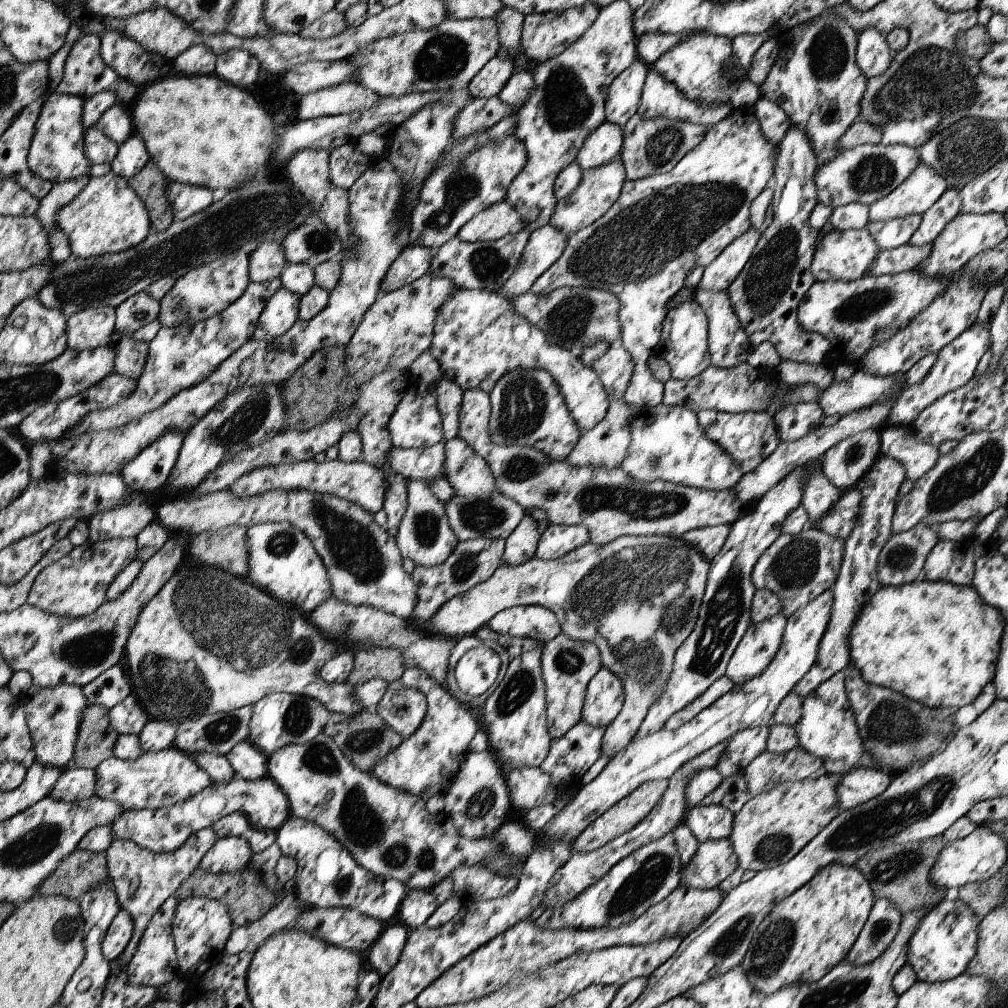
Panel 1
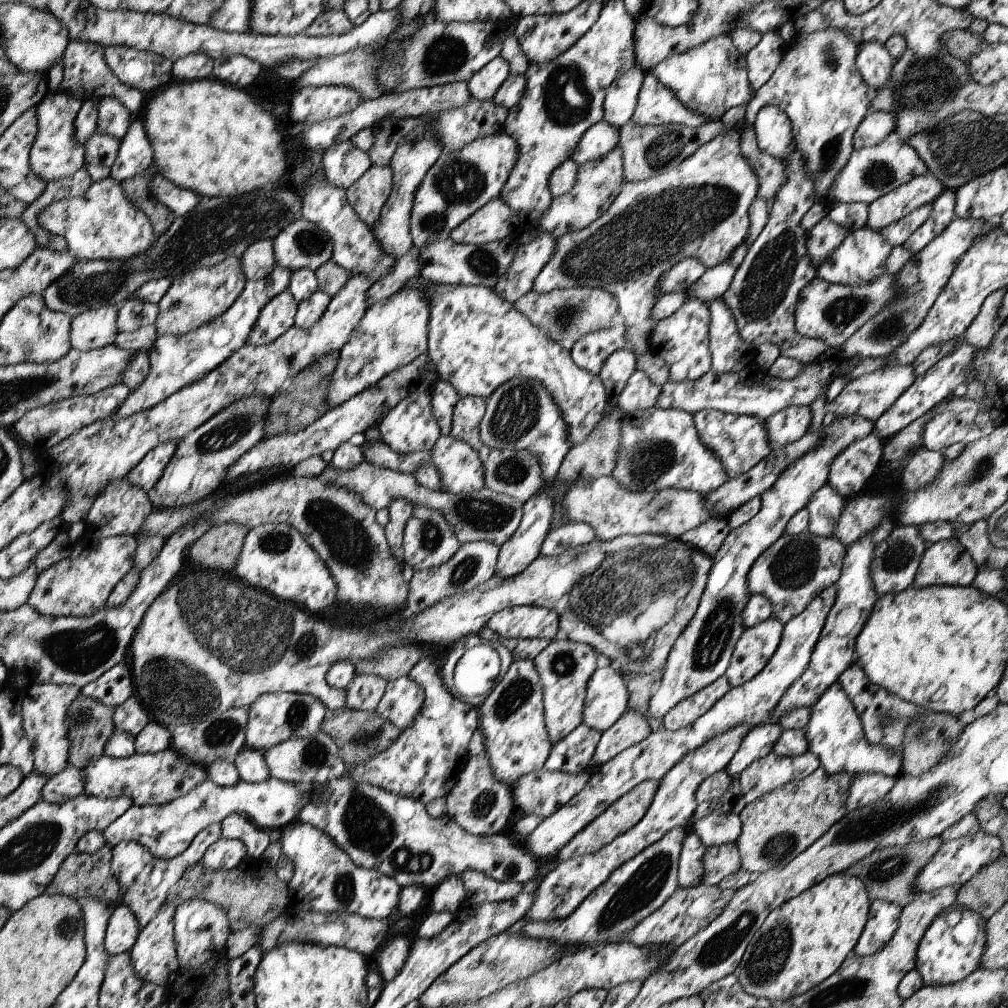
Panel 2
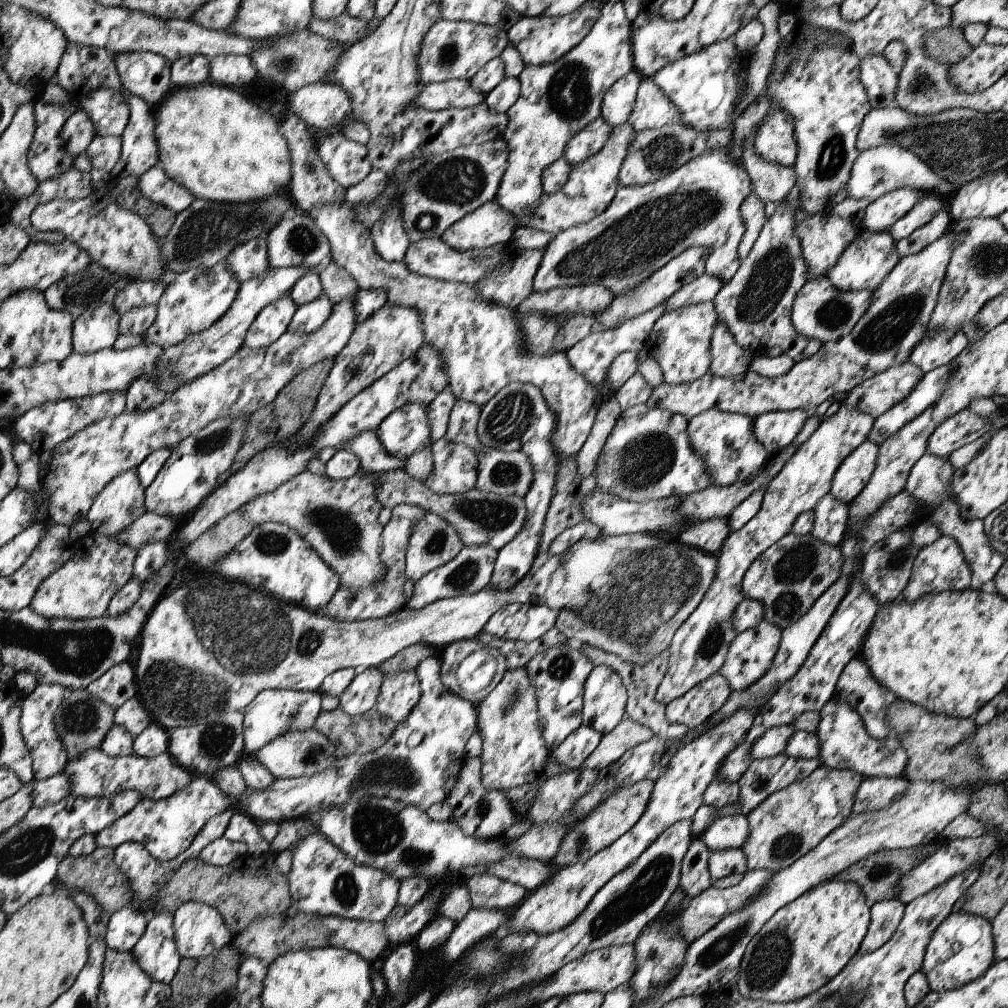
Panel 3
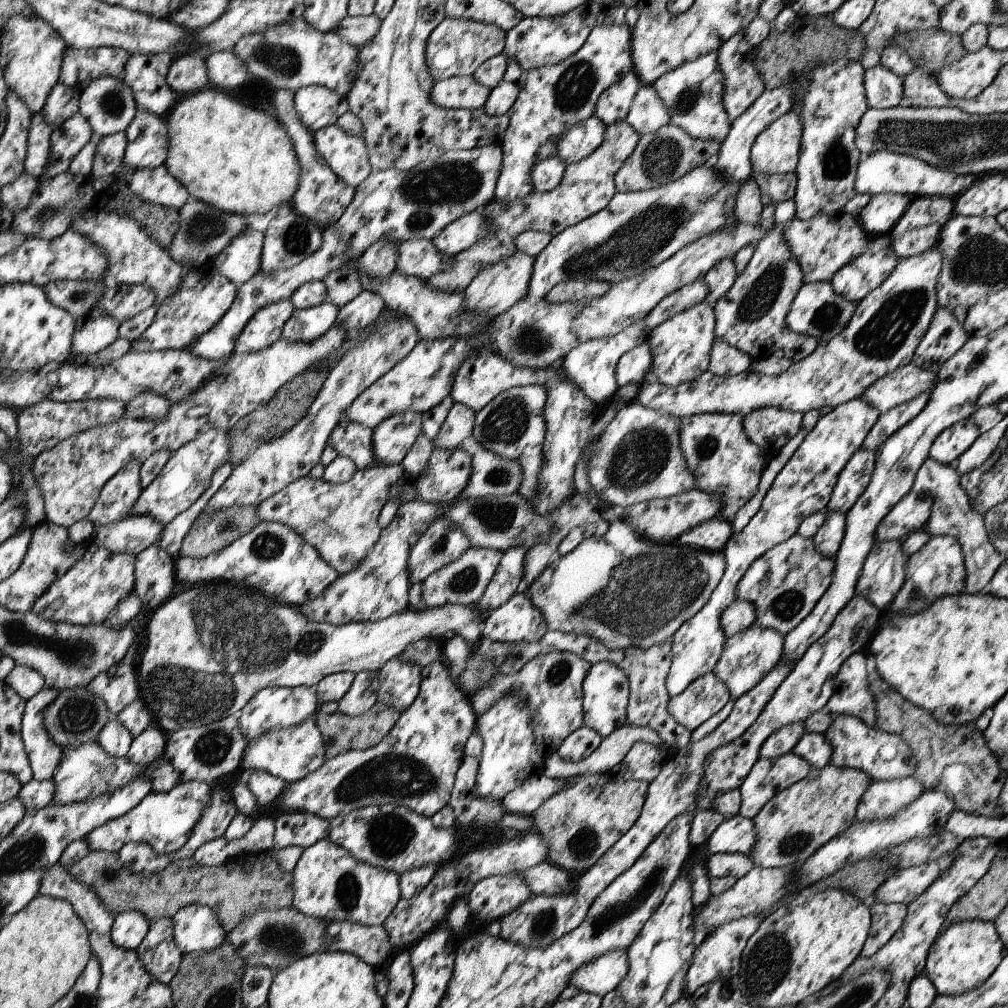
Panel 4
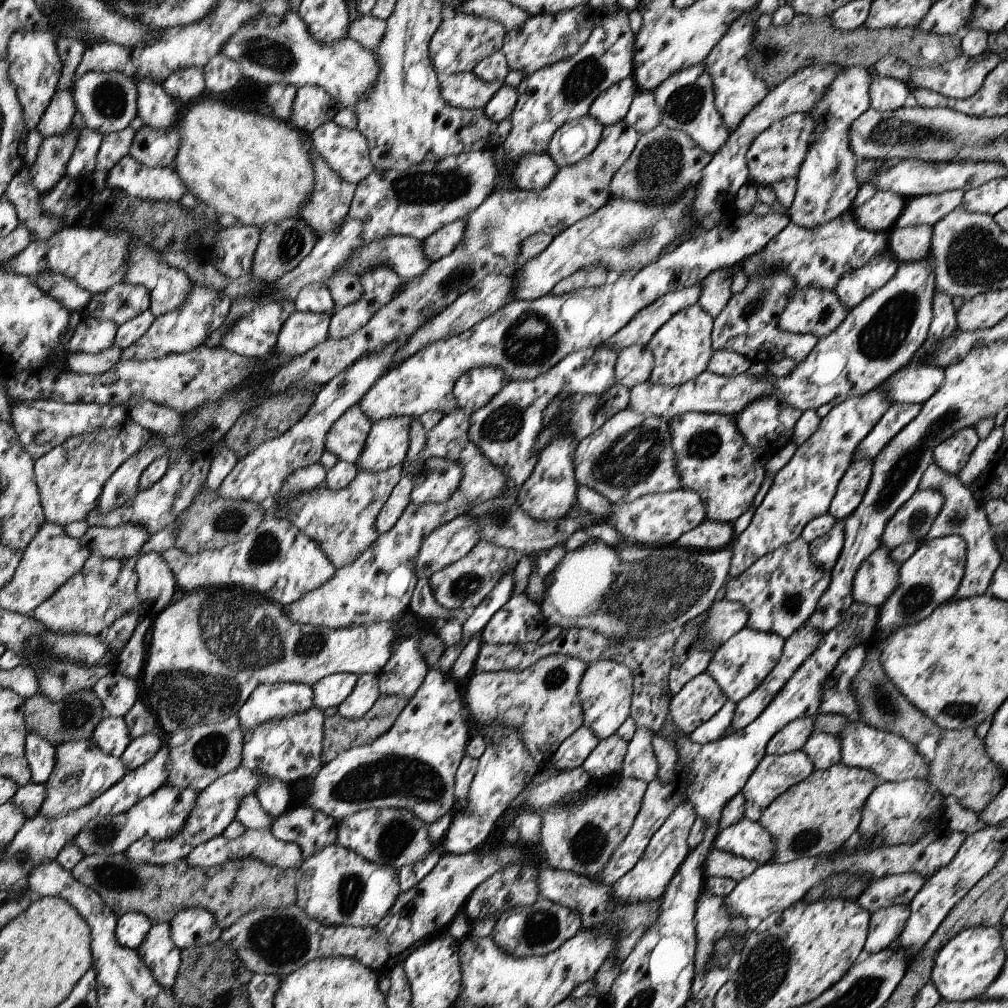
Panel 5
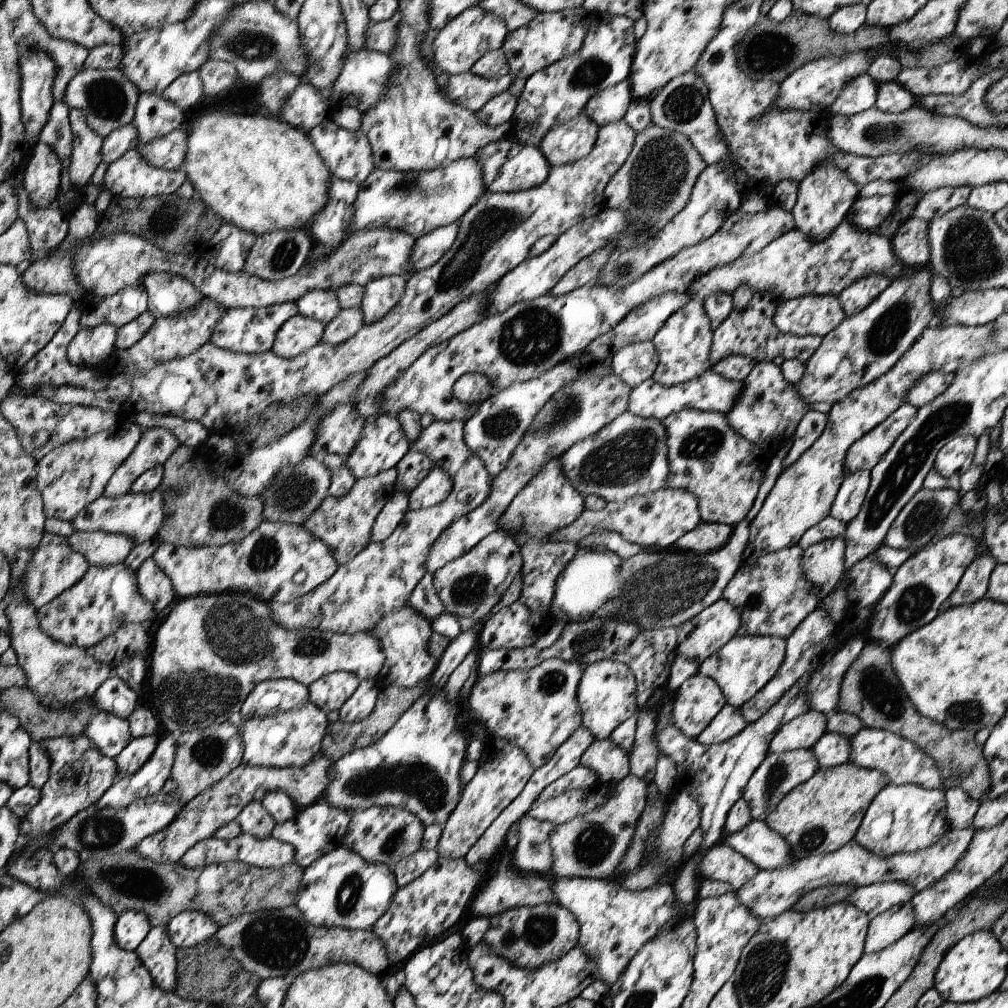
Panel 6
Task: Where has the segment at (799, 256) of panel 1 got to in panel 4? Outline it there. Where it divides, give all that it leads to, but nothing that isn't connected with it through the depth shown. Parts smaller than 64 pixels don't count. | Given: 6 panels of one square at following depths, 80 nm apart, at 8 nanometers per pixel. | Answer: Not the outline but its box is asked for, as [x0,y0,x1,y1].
[715,223,820,363]

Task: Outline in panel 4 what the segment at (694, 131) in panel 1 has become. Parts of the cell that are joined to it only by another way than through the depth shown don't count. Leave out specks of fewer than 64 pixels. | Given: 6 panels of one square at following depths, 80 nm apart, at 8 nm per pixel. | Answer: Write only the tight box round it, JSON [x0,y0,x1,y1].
[615,124,721,193]

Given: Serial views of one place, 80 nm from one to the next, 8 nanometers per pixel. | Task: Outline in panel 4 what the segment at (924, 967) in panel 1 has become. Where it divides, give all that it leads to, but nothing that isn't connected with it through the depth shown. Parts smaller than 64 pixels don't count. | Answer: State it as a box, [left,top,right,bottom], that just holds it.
[924,919,1005,996]

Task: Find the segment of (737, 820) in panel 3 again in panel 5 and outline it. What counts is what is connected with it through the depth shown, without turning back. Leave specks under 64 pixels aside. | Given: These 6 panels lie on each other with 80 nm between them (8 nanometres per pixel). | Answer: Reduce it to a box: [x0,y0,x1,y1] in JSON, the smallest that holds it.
[713,817,776,865]

